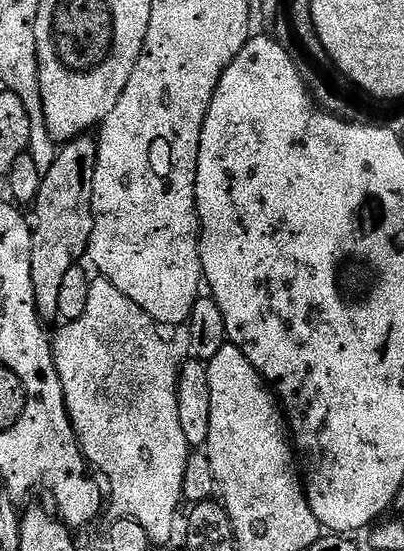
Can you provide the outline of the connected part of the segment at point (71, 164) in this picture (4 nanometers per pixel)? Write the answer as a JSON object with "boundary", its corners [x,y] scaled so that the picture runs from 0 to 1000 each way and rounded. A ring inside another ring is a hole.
{"boundary":[[[208,243],[168,254],[149,267],[131,301],[106,314],[101,345],[82,372],[89,399],[77,423],[77,495],[82,541],[109,583],[146,574],[151,517],[161,497],[218,463],[235,390],[230,388],[230,316],[240,316],[245,256],[233,245]]]}

